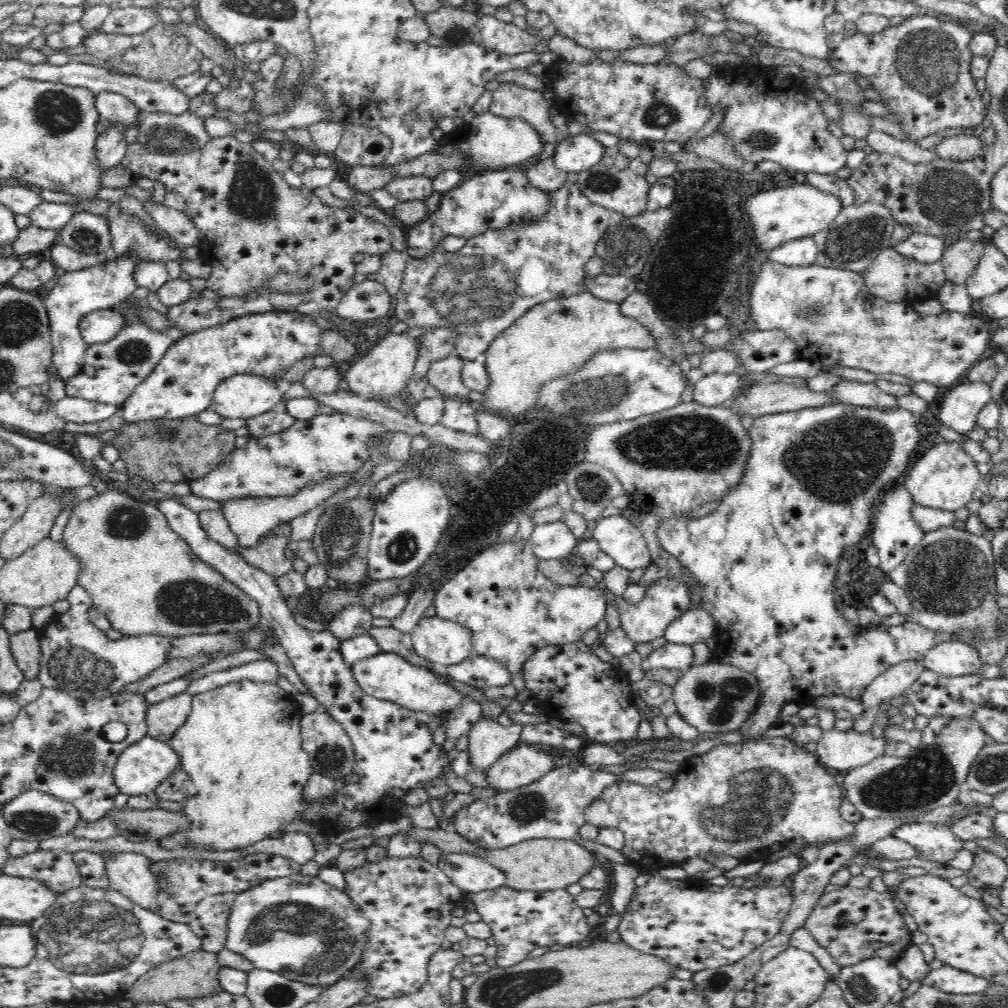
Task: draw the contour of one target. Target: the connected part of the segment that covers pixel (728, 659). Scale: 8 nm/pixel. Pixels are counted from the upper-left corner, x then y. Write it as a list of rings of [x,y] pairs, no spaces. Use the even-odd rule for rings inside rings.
[[[830,403],[824,404],[824,406],[810,406],[810,408],[802,408],[802,410],[792,410],[792,412],[781,412],[778,414],[767,414],[766,416],[757,417],[751,424],[748,426],[749,435],[752,439],[752,450],[751,455],[749,456],[748,466],[745,468],[745,475],[741,478],[741,483],[730,489],[727,492],[727,495],[724,496],[719,504],[719,509],[712,514],[706,515],[706,517],[698,518],[698,519],[688,519],[686,522],[682,520],[670,519],[670,520],[663,520],[657,529],[657,537],[659,538],[661,547],[668,552],[668,554],[672,554],[675,556],[682,565],[689,568],[694,573],[694,579],[698,581],[698,585],[702,587],[702,598],[704,598],[704,606],[703,609],[709,611],[714,617],[714,621],[717,621],[718,630],[716,634],[716,639],[712,644],[713,652],[714,652],[714,661],[718,664],[730,664],[732,666],[738,667],[746,672],[752,673],[756,677],[758,681],[758,691],[760,691],[759,702],[756,708],[756,711],[746,722],[739,728],[739,731],[746,736],[746,738],[753,739],[756,736],[760,736],[764,730],[768,730],[770,726],[776,726],[778,724],[778,717],[779,714],[782,712],[782,709],[785,705],[790,704],[790,702],[798,702],[800,706],[807,706],[813,705],[814,700],[820,697],[829,697],[832,695],[842,695],[846,698],[851,698],[851,700],[858,700],[859,702],[862,700],[863,692],[865,688],[874,680],[877,679],[882,673],[885,673],[888,669],[891,669],[895,664],[900,664],[900,662],[909,661],[909,660],[923,660],[926,657],[926,654],[937,646],[938,644],[942,644],[944,642],[962,642],[964,644],[968,644],[971,648],[977,649],[984,639],[982,637],[978,637],[978,633],[975,635],[977,636],[976,639],[970,635],[970,633],[959,633],[958,635],[954,633],[942,633],[937,631],[928,630],[928,628],[918,624],[911,622],[910,620],[904,622],[904,624],[900,624],[897,626],[879,626],[879,627],[860,627],[858,624],[850,624],[848,620],[843,616],[840,610],[836,607],[835,604],[835,585],[834,581],[836,580],[836,573],[838,572],[838,565],[839,565],[839,558],[842,554],[844,548],[850,548],[852,544],[856,544],[856,542],[860,542],[860,539],[866,534],[866,530],[868,530],[868,526],[870,526],[870,520],[872,520],[872,514],[874,513],[874,498],[878,498],[880,496],[880,490],[888,484],[888,482],[894,482],[896,478],[902,478],[902,474],[906,472],[906,466],[908,466],[908,460],[910,460],[910,452],[913,451],[914,447],[917,446],[918,440],[920,440],[920,430],[918,429],[918,423],[920,422],[920,418],[916,417],[910,410],[903,409],[898,406],[894,406],[894,408],[870,408],[866,406],[856,406],[855,404],[844,404],[844,403]]]

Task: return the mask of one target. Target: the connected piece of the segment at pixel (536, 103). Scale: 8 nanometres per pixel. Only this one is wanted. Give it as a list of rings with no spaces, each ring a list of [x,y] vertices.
[[[502,84],[493,92],[489,112],[498,117],[523,119],[540,134],[542,141],[557,144],[561,137],[550,122],[550,103],[544,91],[522,88],[518,84]]]

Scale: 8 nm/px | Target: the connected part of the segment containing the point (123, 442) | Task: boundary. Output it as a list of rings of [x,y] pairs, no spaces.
[[[195,416],[186,418],[148,418],[123,424],[111,444],[127,464],[129,476],[143,476],[150,483],[183,482],[190,484],[212,472],[235,450],[234,431],[220,425],[206,425]]]

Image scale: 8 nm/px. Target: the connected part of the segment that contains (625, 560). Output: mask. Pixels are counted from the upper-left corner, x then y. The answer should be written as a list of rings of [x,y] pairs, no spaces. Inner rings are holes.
[[[620,515],[604,517],[597,523],[595,537],[621,568],[634,570],[653,563],[644,535],[627,518]]]

